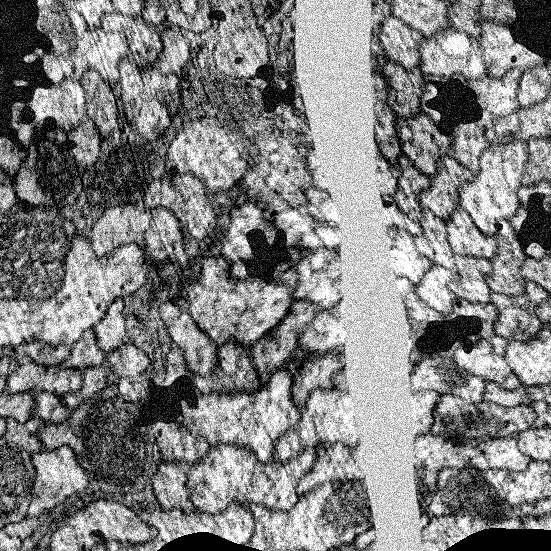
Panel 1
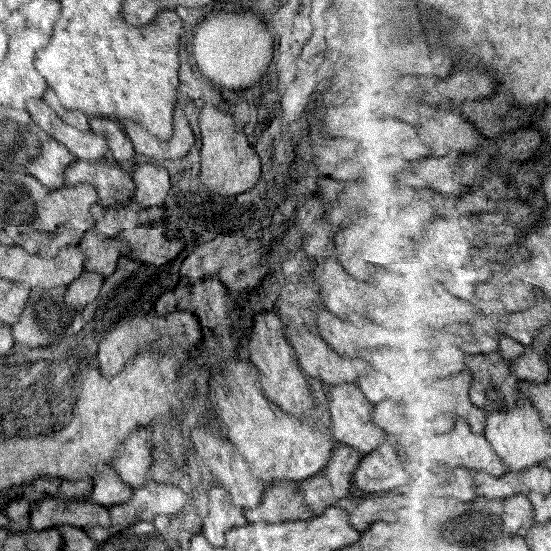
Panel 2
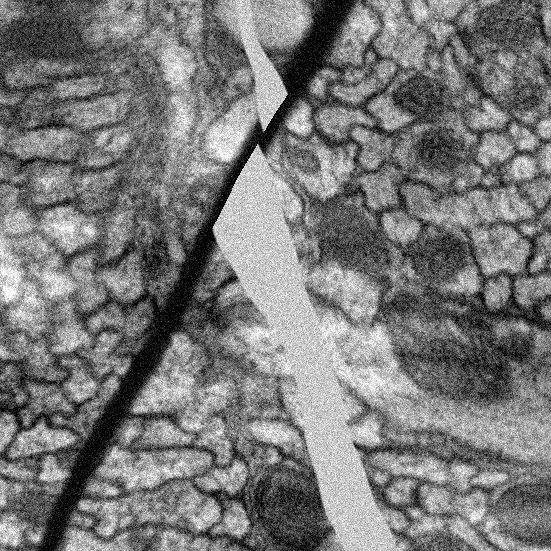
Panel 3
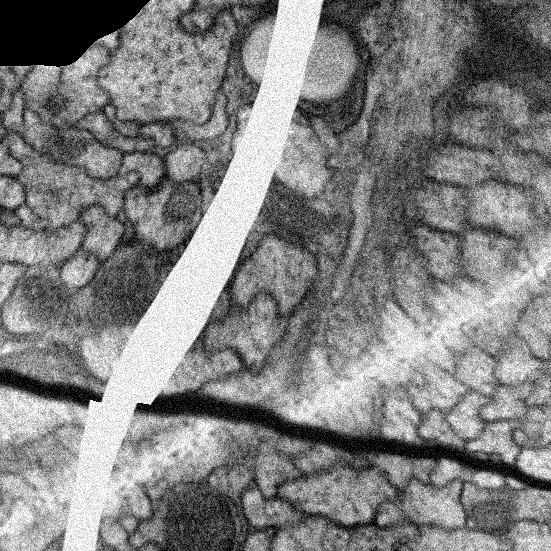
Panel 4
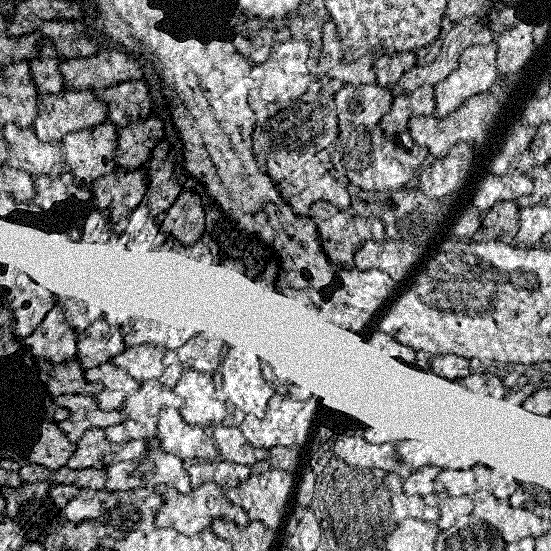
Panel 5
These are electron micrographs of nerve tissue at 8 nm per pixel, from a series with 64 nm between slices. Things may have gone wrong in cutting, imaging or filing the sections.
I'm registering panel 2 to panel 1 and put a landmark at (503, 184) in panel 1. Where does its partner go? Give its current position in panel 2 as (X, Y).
(448, 247)

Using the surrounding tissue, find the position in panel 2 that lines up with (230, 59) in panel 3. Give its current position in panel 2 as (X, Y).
(256, 98)

